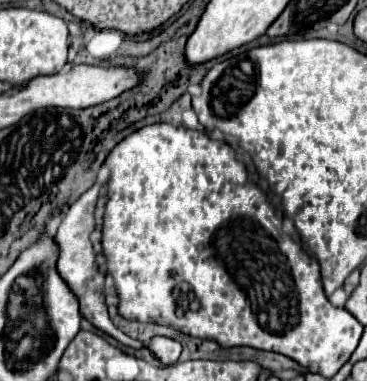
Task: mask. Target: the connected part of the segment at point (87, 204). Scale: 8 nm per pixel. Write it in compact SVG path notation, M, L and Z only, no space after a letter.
M96 181L74 205L70 205L70 209L66 211L58 233L56 233L56 243L60 245L60 259L58 259L58 273L62 275L62 279L70 285L70 289L78 295L80 299L80 311L82 315L100 331L112 335L116 341L140 349L142 343L130 339L128 335L124 335L120 329L114 327L114 323L108 317L108 309L106 309L106 301L104 301L104 279L106 275L100 273L98 265L96 265L96 251L92 249L92 241L90 241L90 233L96 229L96 219L94 219L94 211L96 211L96 199L100 195L102 189L102 181Z

